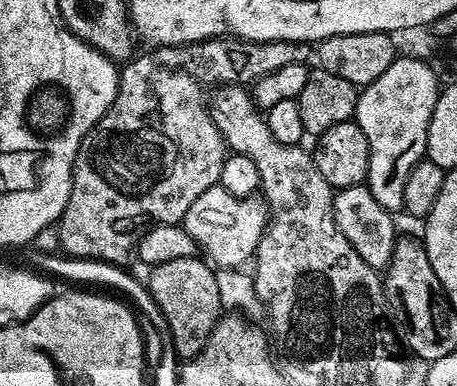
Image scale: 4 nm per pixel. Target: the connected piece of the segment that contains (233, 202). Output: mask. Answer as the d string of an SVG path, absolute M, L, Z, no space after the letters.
M215 185L192 201L192 209L188 209L184 226L197 250L215 268L241 268L253 260L267 218L266 204L261 198L237 199L220 185Z

